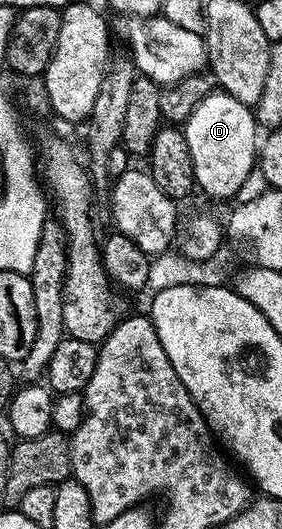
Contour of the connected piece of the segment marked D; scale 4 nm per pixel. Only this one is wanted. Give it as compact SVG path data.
M217 89L204 99L195 100L192 111L182 124L182 130L190 149L195 186L216 199L236 195L254 171L258 124L253 108Z

